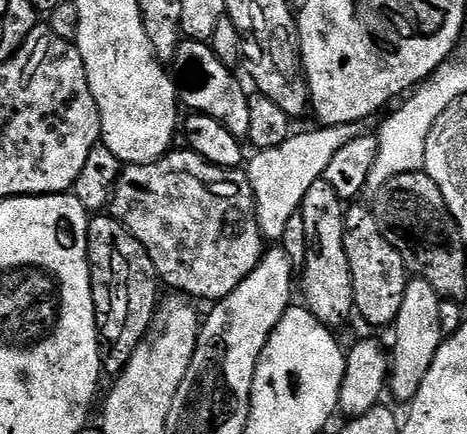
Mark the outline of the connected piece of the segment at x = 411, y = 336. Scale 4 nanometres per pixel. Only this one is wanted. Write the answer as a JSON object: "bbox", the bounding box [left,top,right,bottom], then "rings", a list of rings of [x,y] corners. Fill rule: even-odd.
{"bbox":[387,279,443,402],"rings":[[[410,279],[403,294],[403,306],[399,306],[399,314],[391,325],[397,341],[393,348],[391,344],[391,375],[387,388],[397,400],[412,402],[419,386],[423,386],[423,378],[427,378],[427,370],[431,370],[431,362],[435,362],[435,354],[443,339],[439,326],[439,306],[442,299],[431,282]]]}

